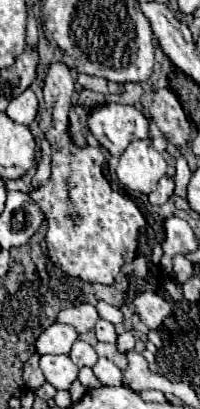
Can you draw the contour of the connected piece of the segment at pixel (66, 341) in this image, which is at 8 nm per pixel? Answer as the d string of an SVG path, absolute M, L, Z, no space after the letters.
M53 323L51 327L47 327L35 341L35 349L39 355L45 353L69 353L73 343L77 341L77 331L71 325L61 325L61 323Z

